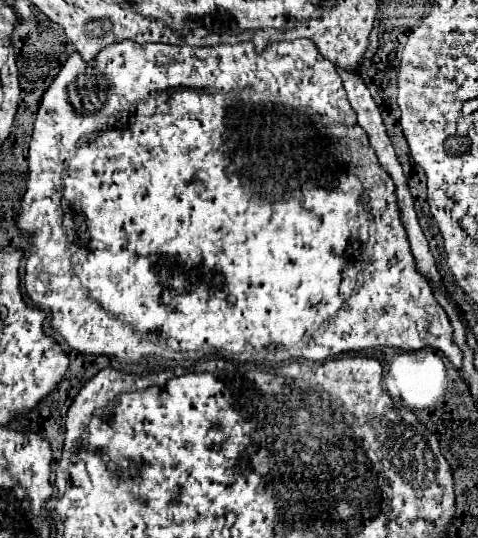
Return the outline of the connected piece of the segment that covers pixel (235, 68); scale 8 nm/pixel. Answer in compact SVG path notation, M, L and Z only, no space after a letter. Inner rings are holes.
M297 38L297 40L293 40L293 42L275 42L275 44L269 44L269 46L267 46L267 48L265 48L265 50L263 50L263 54L257 54L257 52L255 52L255 48L253 48L253 44L251 44L251 42L241 42L241 44L217 44L217 46L203 46L203 48L193 48L193 46L173 46L173 44L137 44L137 42L131 42L131 40L127 40L127 42L119 42L119 44L111 44L111 46L107 46L107 48L103 48L103 50L101 50L101 52L99 52L99 54L97 54L97 58L93 58L93 60L91 60L91 62L85 62L85 60L83 60L83 58L81 58L81 54L79 54L79 52L75 52L75 54L71 54L71 56L69 56L69 58L67 58L67 62L65 62L65 66L63 66L63 68L61 68L61 72L59 72L59 74L57 74L57 76L55 76L55 80L53 80L53 82L51 82L51 86L49 86L49 88L47 88L47 92L45 92L45 94L43 94L43 98L41 98L41 104L39 104L39 110L37 110L37 116L35 116L35 126L33 126L33 134L31 134L31 142L29 142L29 156L27 156L27 166L28 166L28 170L29 170L29 174L28 174L28 178L27 178L27 182L26 182L26 190L25 190L25 194L23 194L23 200L21 200L21 212L19 212L19 218L17 218L17 228L19 228L19 230L21 230L21 232L23 232L23 236L25 236L25 238L29 238L29 242L31 242L31 250L29 250L29 256L27 256L27 266L25 266L25 280L23 280L23 284L25 284L25 292L27 292L27 296L29 296L29 298L31 298L31 302L33 302L33 306L37 306L37 308L41 308L41 310L43 310L43 312L47 312L47 314L49 314L49 316L51 316L51 322L49 322L49 324L51 324L51 328L53 328L53 330L55 330L55 332L57 332L57 334L61 334L61 336L63 336L63 340L65 340L65 342L67 342L67 344L69 344L69 346L71 346L71 348L73 348L73 350L75 350L75 352L79 352L79 354L91 354L91 356L107 356L107 358L115 358L115 360L119 360L119 362L125 362L125 364L147 364L147 362L149 362L149 360L147 360L147 358L157 358L157 360L159 360L159 358L165 358L165 356L163 356L163 350L165 350L165 348L169 348L169 350L173 350L173 352L197 352L197 354L201 354L201 352L205 352L205 350L215 350L215 352L221 352L221 356L223 356L223 358L225 358L225 357L227 357L227 356L228 356L228 360L229 360L229 361L230 361L230 360L231 360L231 361L232 361L232 362L235 362L235 363L236 363L236 364L238 364L238 363L243 363L243 362L253 362L253 363L256 363L256 364L259 364L259 366L265 366L265 368L267 368L267 366L273 366L273 368L275 368L275 366L287 366L287 364L291 364L291 362L315 362L315 364L319 364L319 366L323 366L323 362L325 362L325 360L335 360L335 358L355 358L355 356L359 356L359 352L361 352L361 350L369 350L369 348L377 348L377 346L393 346L393 348L403 348L403 350L421 350L421 348L425 348L425 346L431 346L431 348L435 348L435 350L439 350L439 352L443 352L443 354L445 354L445 356L447 356L447 358L449 358L449 360L451 360L451 362L453 362L453 364L455 364L455 368L457 368L457 370L459 370L459 366L461 366L461 350L459 350L459 348L457 348L457 346L453 346L453 340L451 340L451 338L453 338L453 330L451 330L451 322L449 322L449 318L447 318L447 314L445 314L445 312L443 312L443 308L439 308L439 304L437 304L437 302L435 302L435 298L433 298L433 294L431 294L431 286L429 286L429 282L427 282L427 280L425 280L425 278L423 278L423 276L421 276L421 274L419 274L419 270L415 270L415 258L413 258L413 254L411 254L411 246L409 246L409 242L407 242L407 234L405 234L405 230L403 230L403 222L401 222L401 218L399 218L399 206L397 206L397 198L395 198L395 184L393 184L393 182L391 182L391 176L389 176L389 174L387 174L387 172L383 172L383 166L379 166L379 160L377 160L377 158L375 158L375 150L371 150L371 142L369 142L369 138L367 138L367 132L365 132L365 130L363 130L363 128L361 128L361 126L359 126L359 124L357 124L357 118L355 118L355 110L351 110L351 104L349 104L349 100L347 100L347 92L345 92L345 88L343 88L343 82L341 82L341 76L339 76L339 72L337 72L337 68L335 68L335 64L333 64L333 62L329 62L329 60L327 60L327 58L325 58L325 56L321 56L321 54L319 54L319 50L317 50L317 46L315 46L315 42L311 42L311 40L307 40L307 38ZM125 102L127 102L127 104L133 104L133 102L135 102L135 106L127 106L127 110L125 110L125 108L123 108L123 104L125 104ZM169 144L171 144L171 154L163 154L163 152L165 152L165 146L169 146Z

